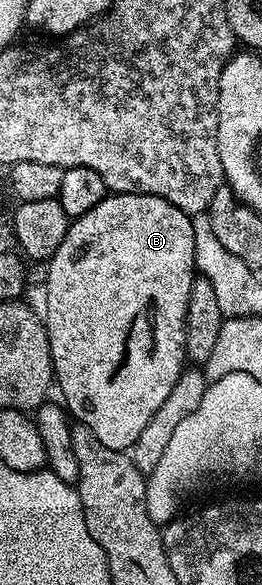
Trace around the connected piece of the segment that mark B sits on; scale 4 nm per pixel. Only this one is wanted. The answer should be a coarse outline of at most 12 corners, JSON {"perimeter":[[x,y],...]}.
{"perimeter":[[106,195],[47,262],[60,399],[132,449],[186,367],[190,213]]}

